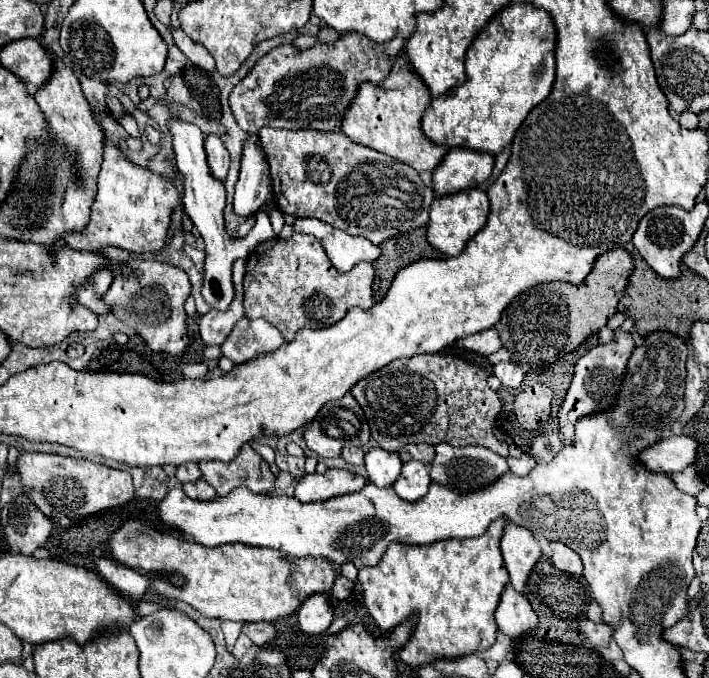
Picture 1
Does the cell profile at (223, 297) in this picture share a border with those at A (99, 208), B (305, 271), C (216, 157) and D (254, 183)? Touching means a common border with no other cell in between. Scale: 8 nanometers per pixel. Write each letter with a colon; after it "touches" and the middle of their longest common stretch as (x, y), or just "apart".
A: touches (183, 185)
B: touches (260, 244)
C: touches (207, 164)
D: touches (262, 204)

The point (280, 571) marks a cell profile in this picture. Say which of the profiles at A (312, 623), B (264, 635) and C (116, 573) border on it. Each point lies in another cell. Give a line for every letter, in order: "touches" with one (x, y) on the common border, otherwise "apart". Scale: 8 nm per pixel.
A: touches (308, 596)
B: touches (257, 621)
C: touches (133, 569)

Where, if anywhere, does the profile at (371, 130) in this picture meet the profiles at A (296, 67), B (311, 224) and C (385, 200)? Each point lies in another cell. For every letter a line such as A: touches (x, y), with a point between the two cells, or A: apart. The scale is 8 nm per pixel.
A: touches (370, 81)
B: apart
C: touches (379, 151)

